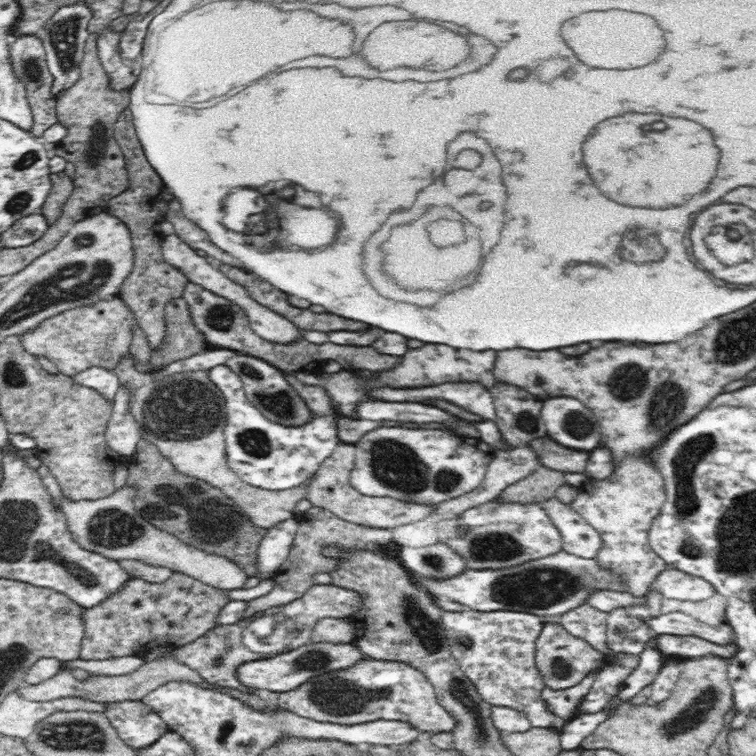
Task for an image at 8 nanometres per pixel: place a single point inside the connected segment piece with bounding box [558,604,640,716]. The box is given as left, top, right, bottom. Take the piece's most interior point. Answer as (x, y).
(588, 623)

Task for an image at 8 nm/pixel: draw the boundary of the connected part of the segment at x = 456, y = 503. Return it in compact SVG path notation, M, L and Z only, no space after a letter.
M520 446L514 450L496 450L494 460L488 466L482 486L470 494L458 496L434 508L434 514L446 516L450 512L464 512L474 506L496 502L498 496L514 482L524 480L542 466L540 456L530 446Z

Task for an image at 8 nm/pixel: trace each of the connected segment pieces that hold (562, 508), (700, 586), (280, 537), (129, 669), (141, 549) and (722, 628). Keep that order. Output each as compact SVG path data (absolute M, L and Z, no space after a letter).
M548 498L540 502L540 508L546 510L552 524L560 530L562 550L578 558L592 560L602 550L602 536L592 528L584 516L580 516L572 506L560 502L558 498Z
M680 570L660 572L650 590L660 592L664 598L690 600L690 602L702 602L716 594L716 588L708 580L702 580L700 576L690 576Z
M294 518L290 520L284 520L276 526L272 526L264 540L260 540L260 546L258 546L258 556L256 556L256 578L260 580L268 580L268 578L274 578L274 574L284 566L284 562L288 560L288 554L290 554L290 548L296 540L296 532L298 532L300 524Z
M122 656L122 658L110 658L110 660L72 660L64 662L64 670L86 670L92 676L122 676L122 674L134 674L138 668L146 664L146 658L138 656Z
M124 486L122 490L116 490L112 496L108 498L102 498L102 500L90 500L90 502L70 502L64 498L64 506L62 506L62 514L66 516L68 520L68 530L72 532L72 538L80 544L80 548L88 550L88 552L94 552L94 554L100 554L108 560L114 560L114 562L120 562L120 560L140 560L144 564L150 564L150 566L164 566L164 568L170 568L174 574L186 574L186 576L192 576L212 588L218 588L218 590L232 590L232 588L242 588L248 580L248 572L242 570L240 566L236 566L234 562L230 562L228 558L224 556L216 556L216 554L206 554L194 546L186 546L182 540L178 540L176 536L170 536L168 532L162 532L158 530L156 526L148 524L142 516L140 516L140 510L136 510L136 502L134 502L136 494L134 494L134 488L132 486Z
M674 612L674 614L662 614L656 618L648 620L650 628L656 632L656 636L662 634L672 634L672 636L698 636L704 640L710 640L714 644L728 644L728 642L736 642L736 634L734 628L728 624L720 624L720 626L706 626L696 622L692 616L682 614L682 612Z

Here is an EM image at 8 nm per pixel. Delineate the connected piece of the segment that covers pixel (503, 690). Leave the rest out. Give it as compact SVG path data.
M466 610L444 612L442 616L444 632L452 646L452 656L458 660L468 680L476 686L482 702L488 702L492 708L512 708L522 712L534 728L560 732L566 722L548 714L548 708L542 702L542 690L546 688L546 682L536 668L536 640L546 626L546 620L546 616L514 610Z

